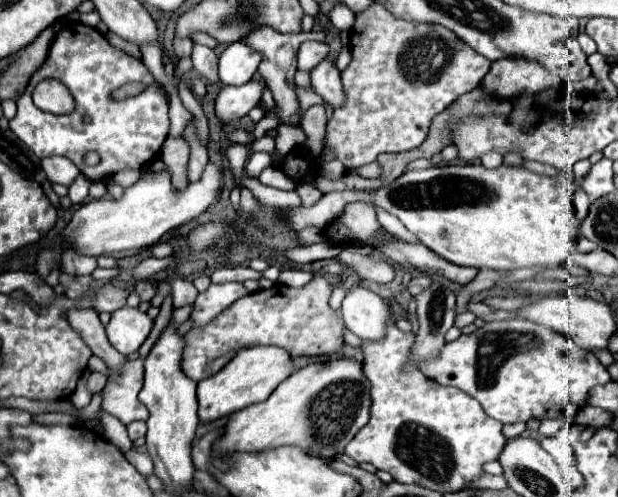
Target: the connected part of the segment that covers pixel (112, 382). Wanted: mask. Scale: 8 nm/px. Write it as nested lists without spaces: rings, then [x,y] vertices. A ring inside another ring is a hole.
[[[128,359],[120,377],[108,377],[106,387],[102,389],[102,409],[118,417],[124,425],[132,421],[146,421],[148,411],[138,401],[142,389],[144,367],[142,359]]]

